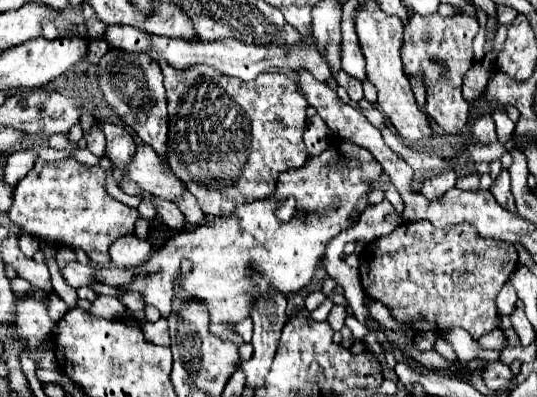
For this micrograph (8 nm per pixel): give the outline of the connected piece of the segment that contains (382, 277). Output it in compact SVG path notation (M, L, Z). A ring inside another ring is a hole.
M407 222L379 238L369 252L369 270L361 278L365 294L383 302L399 324L425 318L435 330L463 328L473 340L499 328L495 298L517 268L515 246L483 240L467 224L439 230L431 222Z

